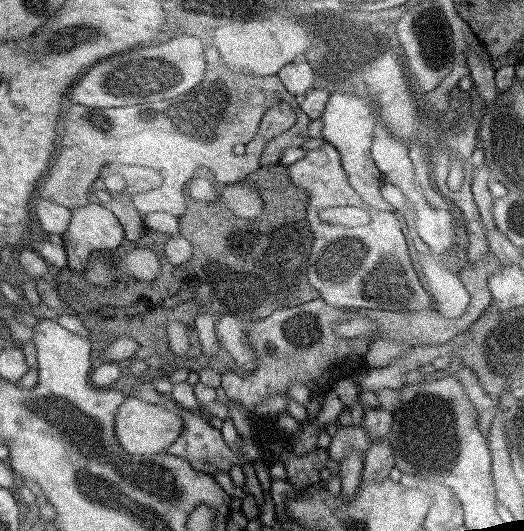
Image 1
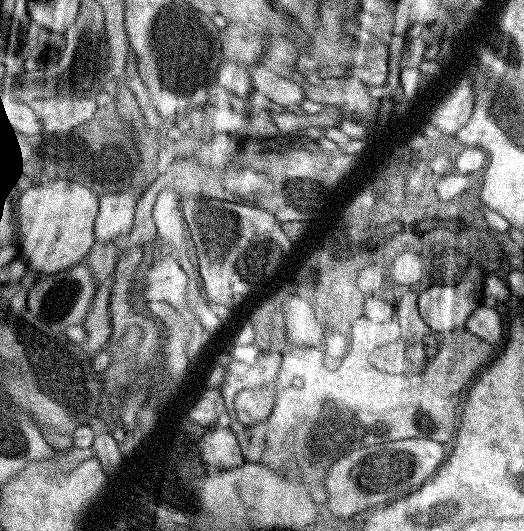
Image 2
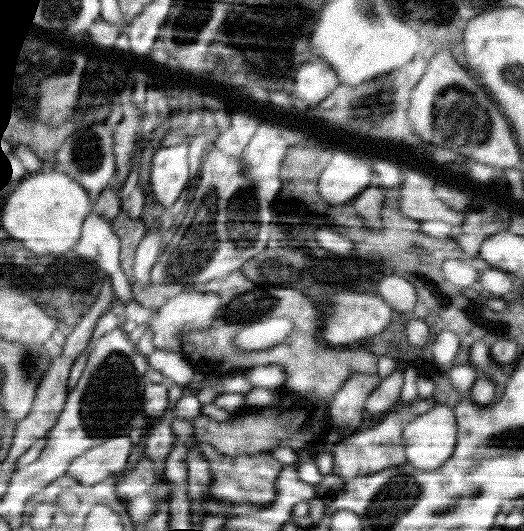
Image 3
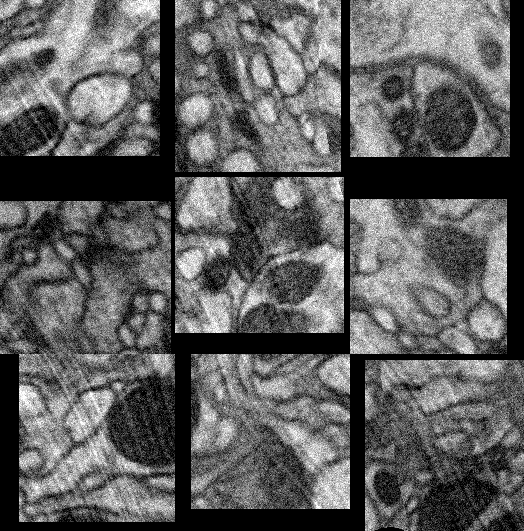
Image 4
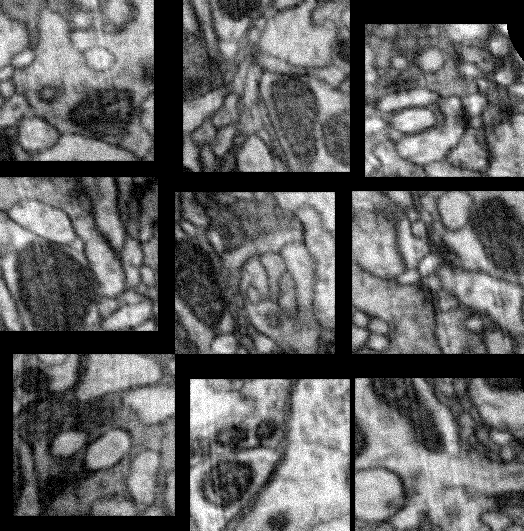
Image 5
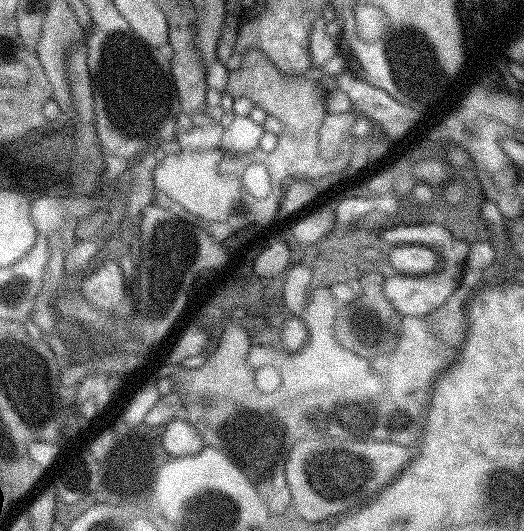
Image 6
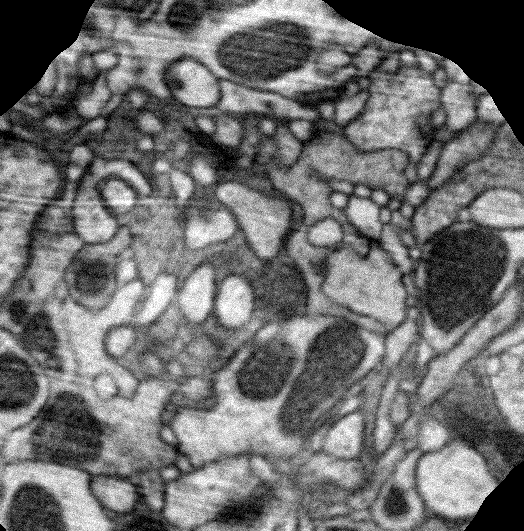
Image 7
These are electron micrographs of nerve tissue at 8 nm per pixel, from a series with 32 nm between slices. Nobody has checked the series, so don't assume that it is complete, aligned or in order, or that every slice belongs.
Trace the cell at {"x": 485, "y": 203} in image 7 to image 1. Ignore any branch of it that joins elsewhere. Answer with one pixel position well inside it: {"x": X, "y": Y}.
{"x": 446, "y": 514}

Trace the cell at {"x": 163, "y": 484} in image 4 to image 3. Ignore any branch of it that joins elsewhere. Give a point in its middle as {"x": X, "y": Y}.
{"x": 74, "y": 374}

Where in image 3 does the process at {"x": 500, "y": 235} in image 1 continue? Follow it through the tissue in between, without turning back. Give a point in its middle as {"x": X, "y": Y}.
{"x": 107, "y": 203}

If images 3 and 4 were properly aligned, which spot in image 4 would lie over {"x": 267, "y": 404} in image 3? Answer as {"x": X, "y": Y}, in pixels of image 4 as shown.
{"x": 133, "y": 298}

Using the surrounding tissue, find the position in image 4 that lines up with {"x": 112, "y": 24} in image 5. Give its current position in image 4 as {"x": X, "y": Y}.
{"x": 356, "y": 235}

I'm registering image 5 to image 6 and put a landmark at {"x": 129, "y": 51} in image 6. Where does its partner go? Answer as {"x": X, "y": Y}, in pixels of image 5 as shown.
{"x": 43, "y": 258}

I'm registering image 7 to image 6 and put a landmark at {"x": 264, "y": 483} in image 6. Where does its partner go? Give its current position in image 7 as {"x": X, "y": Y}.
{"x": 32, "y": 446}

